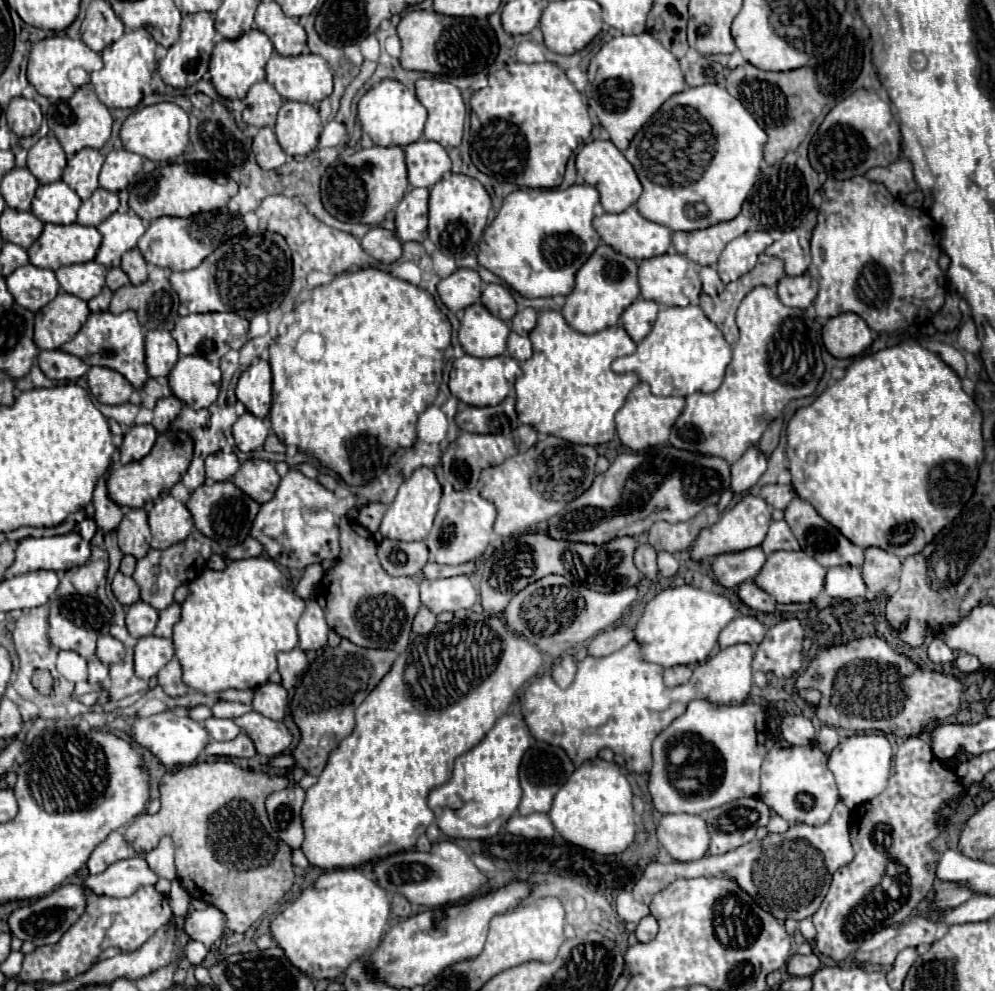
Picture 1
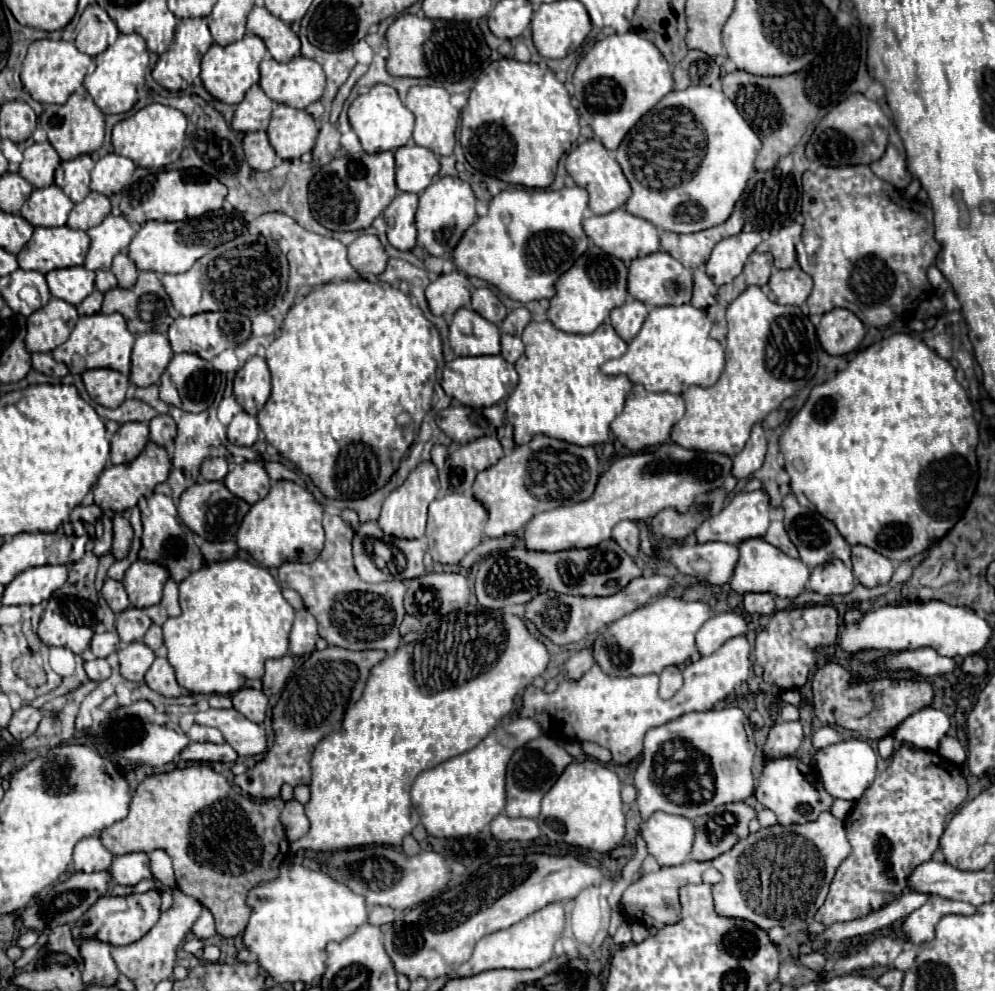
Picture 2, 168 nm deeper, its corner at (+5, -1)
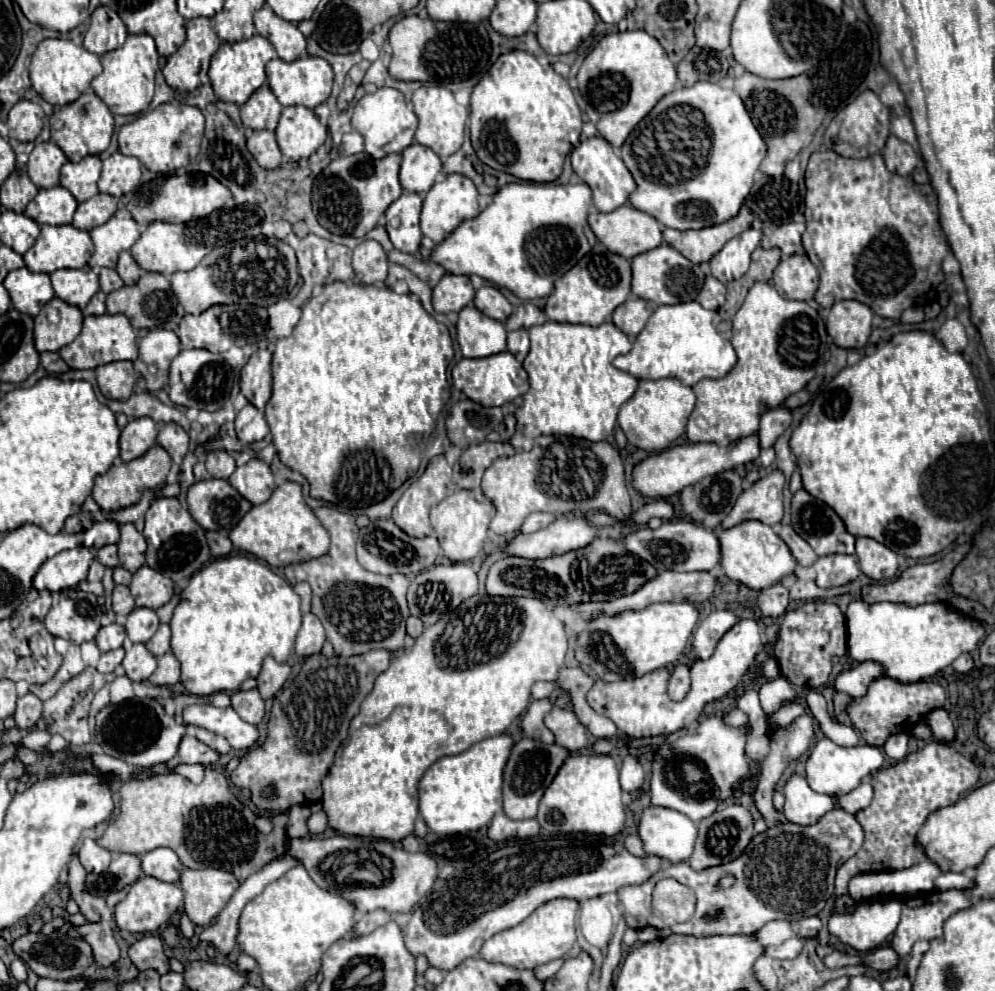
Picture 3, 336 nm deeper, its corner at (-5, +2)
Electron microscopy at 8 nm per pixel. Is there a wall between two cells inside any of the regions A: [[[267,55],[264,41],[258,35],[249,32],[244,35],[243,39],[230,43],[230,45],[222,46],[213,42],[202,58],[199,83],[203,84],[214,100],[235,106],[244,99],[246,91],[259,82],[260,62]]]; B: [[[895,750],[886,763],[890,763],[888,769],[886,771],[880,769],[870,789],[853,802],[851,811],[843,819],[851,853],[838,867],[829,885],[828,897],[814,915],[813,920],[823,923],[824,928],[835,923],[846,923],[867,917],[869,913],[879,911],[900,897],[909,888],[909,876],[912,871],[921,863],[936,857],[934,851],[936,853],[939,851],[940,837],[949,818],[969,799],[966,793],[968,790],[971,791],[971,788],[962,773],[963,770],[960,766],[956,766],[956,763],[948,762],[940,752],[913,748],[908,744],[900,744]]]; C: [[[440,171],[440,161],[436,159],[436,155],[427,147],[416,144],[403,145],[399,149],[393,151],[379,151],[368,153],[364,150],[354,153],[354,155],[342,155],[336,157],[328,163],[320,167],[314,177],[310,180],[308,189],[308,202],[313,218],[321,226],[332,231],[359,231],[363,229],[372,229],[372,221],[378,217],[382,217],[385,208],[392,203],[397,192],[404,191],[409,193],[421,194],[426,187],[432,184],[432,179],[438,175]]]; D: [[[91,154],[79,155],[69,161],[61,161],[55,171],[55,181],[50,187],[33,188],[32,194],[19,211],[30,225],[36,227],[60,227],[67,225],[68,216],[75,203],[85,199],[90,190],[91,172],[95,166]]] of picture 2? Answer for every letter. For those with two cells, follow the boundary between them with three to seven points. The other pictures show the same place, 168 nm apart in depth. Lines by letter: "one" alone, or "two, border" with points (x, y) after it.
A: one
B: one
C: two, border (394, 152), (395, 185), (399, 190)
D: two, border (54, 184), (64, 193), (74, 203)

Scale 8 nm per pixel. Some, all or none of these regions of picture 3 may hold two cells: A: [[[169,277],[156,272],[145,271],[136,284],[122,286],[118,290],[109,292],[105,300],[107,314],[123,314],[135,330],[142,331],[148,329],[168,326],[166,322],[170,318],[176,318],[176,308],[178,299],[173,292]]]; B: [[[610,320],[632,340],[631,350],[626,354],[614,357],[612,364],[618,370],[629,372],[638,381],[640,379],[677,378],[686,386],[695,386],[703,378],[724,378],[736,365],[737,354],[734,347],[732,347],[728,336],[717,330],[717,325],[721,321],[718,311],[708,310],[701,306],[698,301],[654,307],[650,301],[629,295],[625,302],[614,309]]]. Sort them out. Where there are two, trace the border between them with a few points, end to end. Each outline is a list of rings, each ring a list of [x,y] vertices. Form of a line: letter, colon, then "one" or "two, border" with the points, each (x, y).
A: one
B: two, border (655, 307), (645, 321), (643, 328), (631, 339)

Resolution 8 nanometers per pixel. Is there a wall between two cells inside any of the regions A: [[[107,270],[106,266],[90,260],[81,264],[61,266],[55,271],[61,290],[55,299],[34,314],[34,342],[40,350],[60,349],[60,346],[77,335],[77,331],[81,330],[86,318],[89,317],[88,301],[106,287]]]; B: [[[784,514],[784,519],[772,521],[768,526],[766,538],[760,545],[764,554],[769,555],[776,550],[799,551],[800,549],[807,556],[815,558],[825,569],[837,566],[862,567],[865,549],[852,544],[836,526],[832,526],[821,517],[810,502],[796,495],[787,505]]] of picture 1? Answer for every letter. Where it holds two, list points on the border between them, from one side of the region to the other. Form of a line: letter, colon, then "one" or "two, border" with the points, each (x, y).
A: two, border (61, 290), (72, 293), (87, 302)
B: two, border (784, 518), (792, 533), (800, 548)

